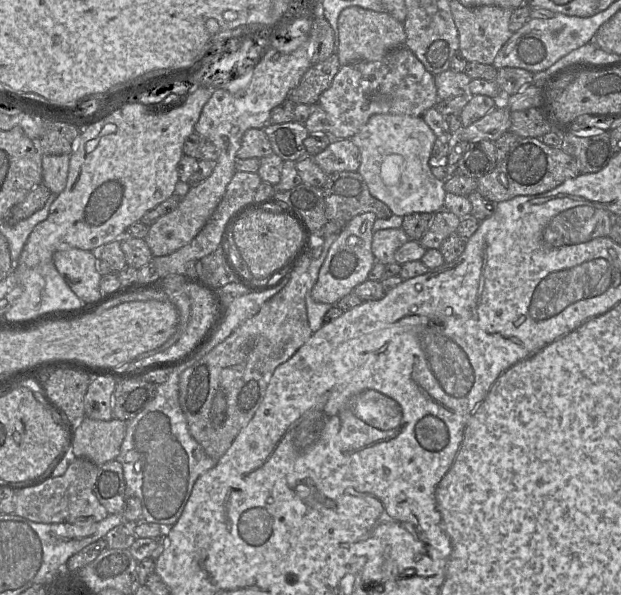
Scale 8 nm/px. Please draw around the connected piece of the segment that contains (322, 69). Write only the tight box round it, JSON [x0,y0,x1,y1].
[287,53,339,104]

